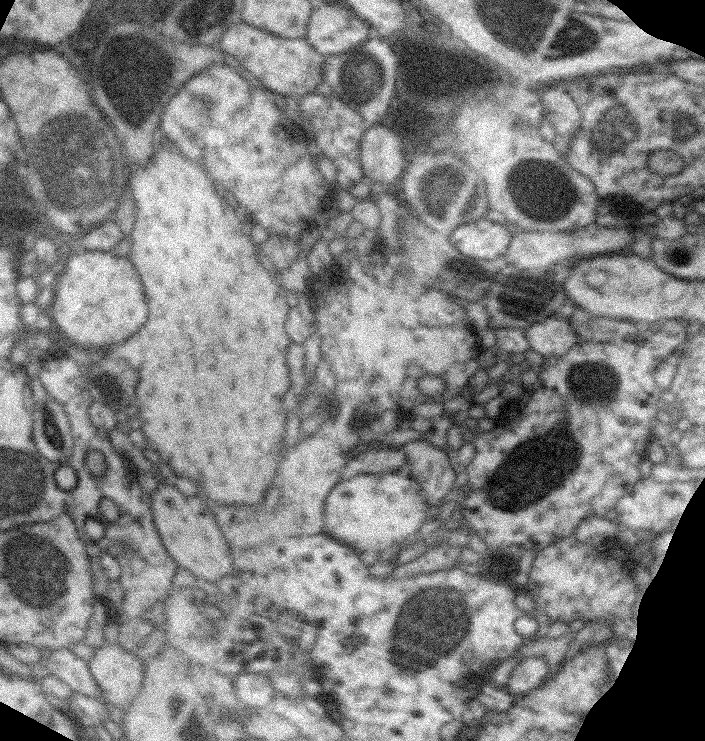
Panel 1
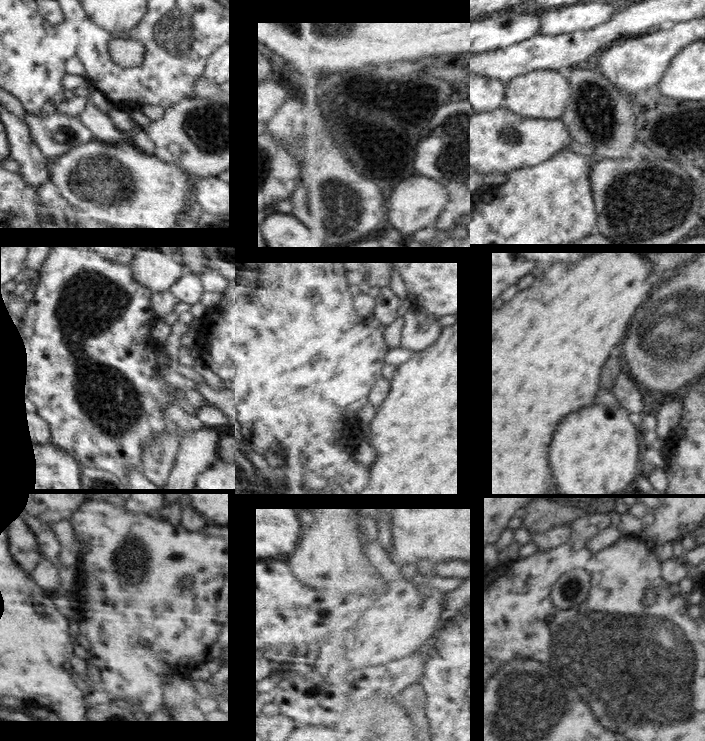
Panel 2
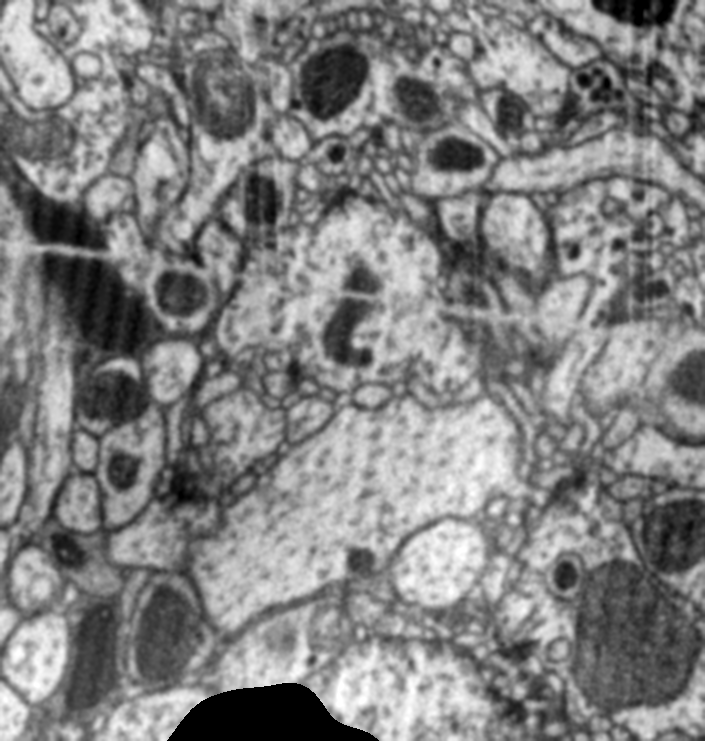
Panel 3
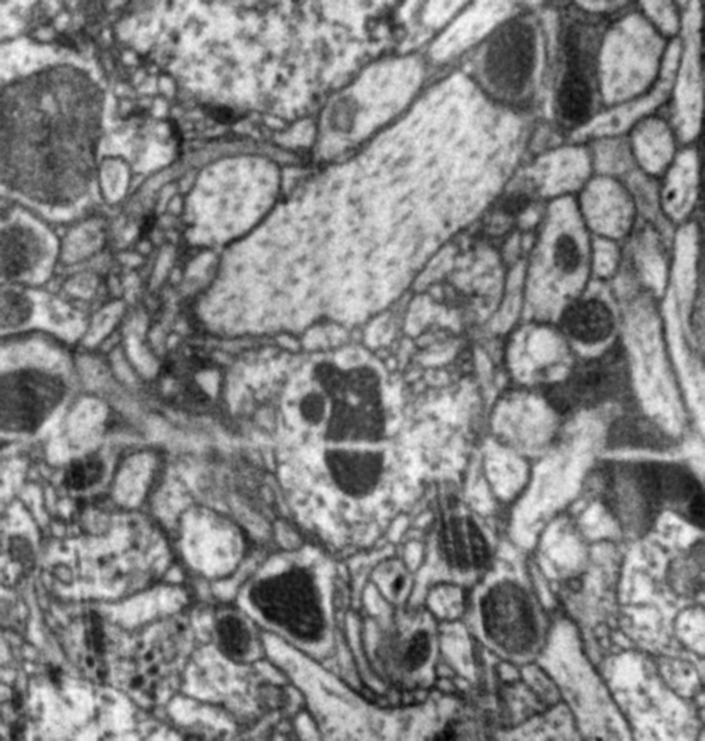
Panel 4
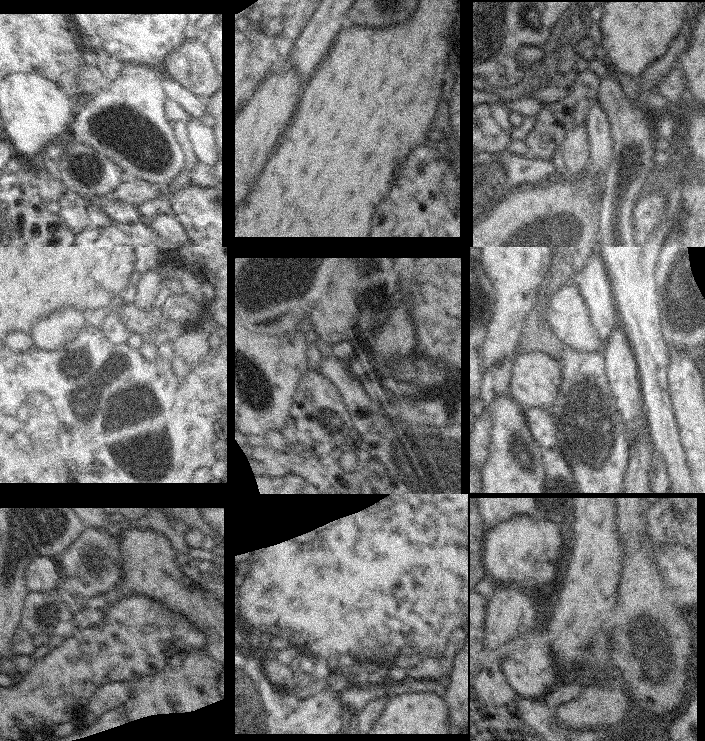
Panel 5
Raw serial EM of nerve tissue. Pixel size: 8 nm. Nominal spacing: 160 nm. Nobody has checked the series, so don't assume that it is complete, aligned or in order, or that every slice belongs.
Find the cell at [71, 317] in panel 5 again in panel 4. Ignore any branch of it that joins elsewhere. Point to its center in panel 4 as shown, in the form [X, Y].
[325, 337]

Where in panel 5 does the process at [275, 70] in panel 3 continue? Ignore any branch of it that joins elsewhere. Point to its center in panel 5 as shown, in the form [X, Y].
[44, 615]

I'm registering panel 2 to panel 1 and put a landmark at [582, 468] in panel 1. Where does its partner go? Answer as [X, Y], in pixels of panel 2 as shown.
[69, 375]

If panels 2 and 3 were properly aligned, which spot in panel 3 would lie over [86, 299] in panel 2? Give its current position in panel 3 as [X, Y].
[326, 75]

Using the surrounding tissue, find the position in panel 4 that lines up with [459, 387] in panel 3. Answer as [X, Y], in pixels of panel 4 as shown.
[245, 367]

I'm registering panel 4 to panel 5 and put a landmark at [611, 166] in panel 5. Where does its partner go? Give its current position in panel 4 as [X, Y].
[137, 338]

